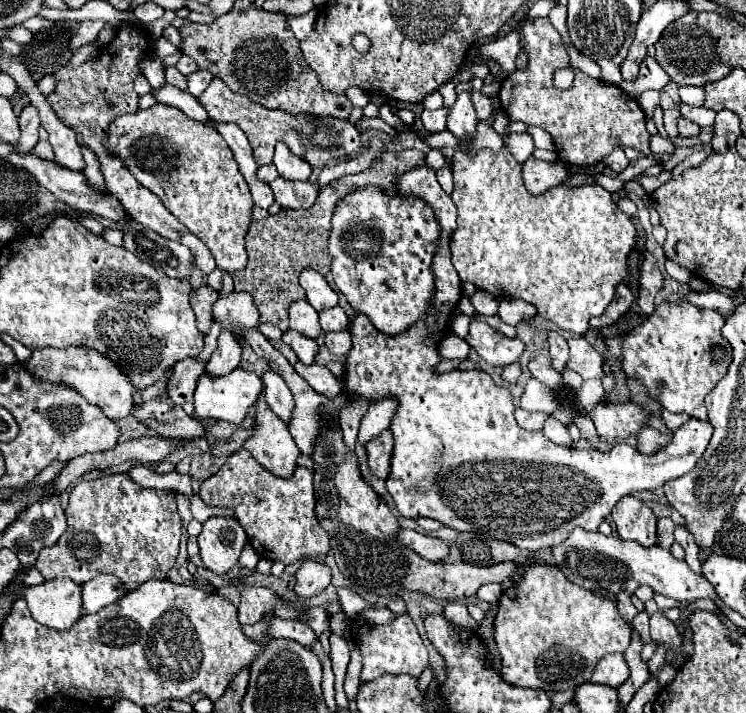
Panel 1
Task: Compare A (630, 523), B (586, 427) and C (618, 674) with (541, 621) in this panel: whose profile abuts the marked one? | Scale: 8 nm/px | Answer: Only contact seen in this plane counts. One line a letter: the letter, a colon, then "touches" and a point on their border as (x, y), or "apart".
A: apart
B: apart
C: touches (601, 659)

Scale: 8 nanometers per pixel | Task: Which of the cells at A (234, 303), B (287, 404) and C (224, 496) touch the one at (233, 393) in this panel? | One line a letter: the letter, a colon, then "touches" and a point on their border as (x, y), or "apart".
A: apart
B: touches (263, 384)
C: apart

